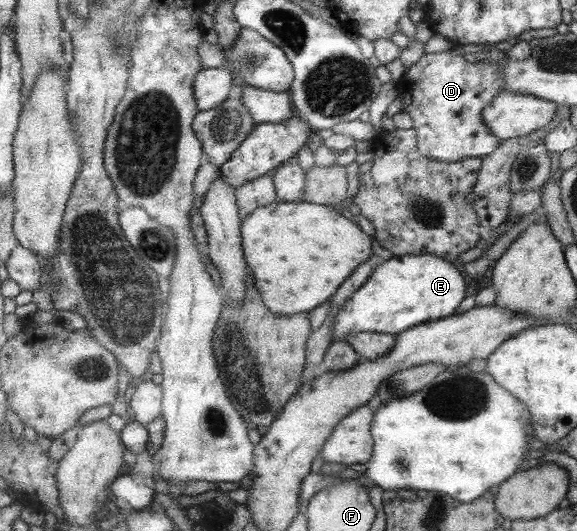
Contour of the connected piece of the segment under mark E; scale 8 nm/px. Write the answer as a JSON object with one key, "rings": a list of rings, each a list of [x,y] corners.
{"rings":[[[432,253],[393,256],[378,265],[368,282],[343,304],[337,314],[333,342],[363,332],[399,335],[425,322],[439,321],[454,315],[466,294],[466,278],[454,262]]]}

